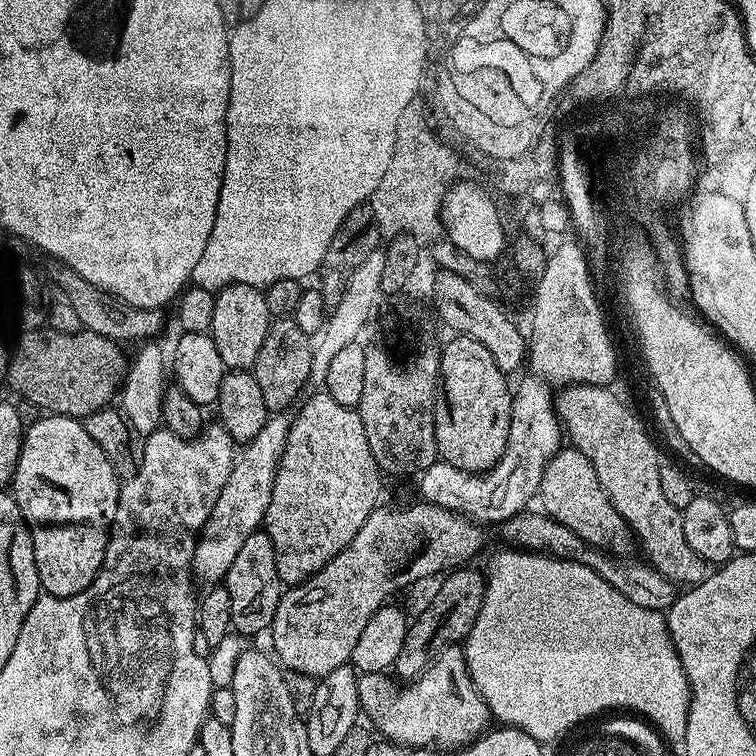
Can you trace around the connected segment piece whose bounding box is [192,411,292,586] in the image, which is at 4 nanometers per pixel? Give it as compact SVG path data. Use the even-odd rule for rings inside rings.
M287 411L269 415L266 426L262 426L262 430L258 430L258 434L239 449L236 461L232 463L230 478L226 478L226 486L222 486L222 494L218 494L214 510L196 538L192 574L201 585L219 585L246 538L263 525L266 506L270 506L270 494L274 494L276 467L280 465L291 425L292 416Z

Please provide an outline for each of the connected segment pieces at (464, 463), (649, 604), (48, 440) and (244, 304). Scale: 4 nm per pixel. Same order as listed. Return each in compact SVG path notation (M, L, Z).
M459 334L451 338L440 354L438 388L442 398L436 401L436 451L443 463L458 470L488 472L506 450L514 392L510 384L508 388L509 377L482 342Z
M525 510L519 516L512 516L504 521L502 531L504 531L505 538L512 543L509 545L513 549L538 552L556 556L560 560L578 562L582 566L594 570L594 574L598 574L598 578L606 578L606 582L610 582L610 586L614 586L614 590L618 590L618 594L630 598L630 602L642 606L642 610L664 612L675 602L678 595L677 585L666 579L651 564L647 562L631 564L631 559L614 556L611 552L604 552L600 548L594 548L582 538L578 538L578 534L574 534L574 530L562 526L562 522L545 516L543 511L532 511Z
M44 414L38 422L27 425L10 492L16 498L16 505L20 507L28 529L32 531L34 562L41 589L47 595L78 594L86 590L86 586L90 586L100 573L108 538L112 535L114 514L118 510L121 483L114 466L110 466L110 458L102 454L102 446L86 434L83 423L77 417Z
M231 284L215 293L215 297L210 335L214 346L218 346L218 354L222 357L225 369L251 369L253 362L258 358L258 350L262 350L266 330L274 319L268 312L263 291L245 284Z

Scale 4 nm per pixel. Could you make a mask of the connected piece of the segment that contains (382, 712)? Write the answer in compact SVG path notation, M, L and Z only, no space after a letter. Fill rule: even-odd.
M460 646L442 650L421 676L403 686L383 672L365 672L360 679L364 681L364 684L357 682L363 715L372 719L371 727L383 739L399 744L404 750L464 748L489 731L494 720L480 689L470 678L464 650Z

